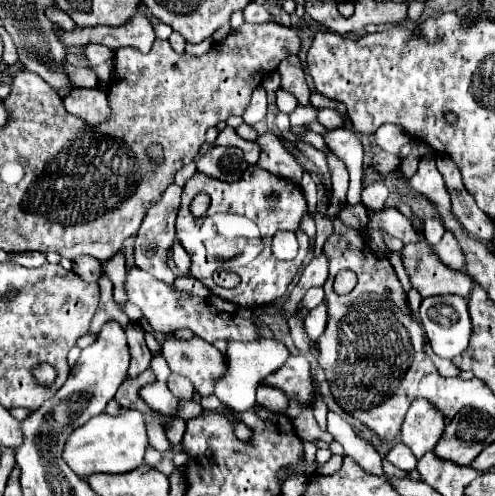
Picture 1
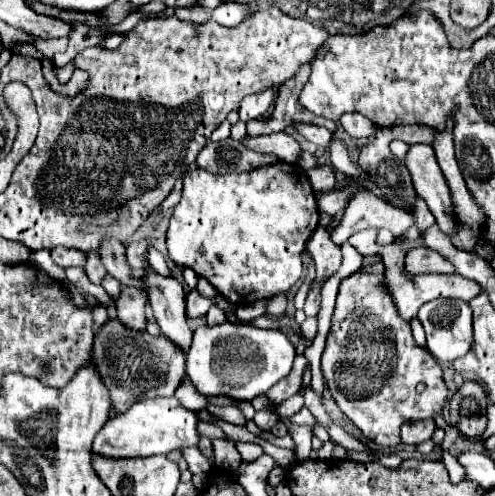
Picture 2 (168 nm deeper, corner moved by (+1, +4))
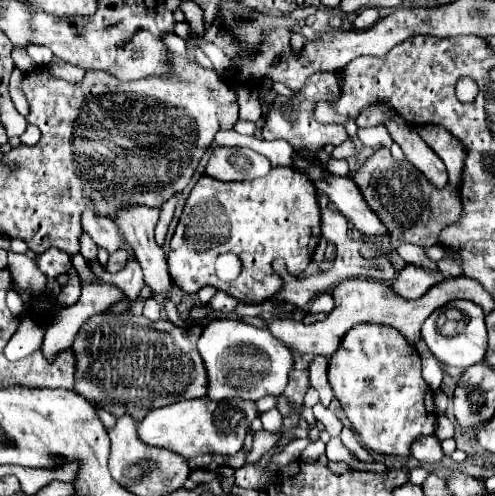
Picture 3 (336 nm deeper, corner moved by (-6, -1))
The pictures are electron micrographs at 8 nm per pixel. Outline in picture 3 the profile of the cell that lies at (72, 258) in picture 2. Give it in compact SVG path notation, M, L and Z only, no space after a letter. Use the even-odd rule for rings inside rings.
M48 249L44 253L38 255L36 265L40 267L42 273L46 273L48 277L48 291L54 291L52 295L58 293L58 285L56 285L56 275L66 273L72 267L72 257L66 251L56 251L56 249Z

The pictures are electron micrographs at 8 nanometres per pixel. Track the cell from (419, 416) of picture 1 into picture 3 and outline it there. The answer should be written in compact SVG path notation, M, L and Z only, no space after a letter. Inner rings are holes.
M434 435L420 437L416 443L412 443L412 457L422 463L440 463L444 453L440 449L440 441Z

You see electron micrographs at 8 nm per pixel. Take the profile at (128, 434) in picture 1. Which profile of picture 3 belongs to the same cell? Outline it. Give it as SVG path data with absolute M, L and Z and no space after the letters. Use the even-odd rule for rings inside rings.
M202 397L192 401L176 401L172 405L148 411L148 415L140 421L138 435L142 443L148 443L152 447L168 447L170 451L184 455L186 459L196 455L206 455L206 453L234 455L240 451L248 425L254 419L256 419L256 409L252 401L224 399L216 403L212 399Z

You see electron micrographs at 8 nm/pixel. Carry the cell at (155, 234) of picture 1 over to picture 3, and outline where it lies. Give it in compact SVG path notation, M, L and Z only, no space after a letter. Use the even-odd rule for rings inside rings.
M118 249L118 251L112 253L110 259L108 259L108 271L110 271L110 273L116 273L116 271L124 269L124 265L128 263L128 259L132 259L132 257L134 257L134 255L130 253L130 249Z

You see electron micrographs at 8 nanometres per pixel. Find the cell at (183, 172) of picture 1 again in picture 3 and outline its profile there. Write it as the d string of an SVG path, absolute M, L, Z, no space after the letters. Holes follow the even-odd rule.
M130 207L130 209L120 209L116 213L116 225L122 231L126 243L132 247L132 251L142 267L144 283L152 289L152 293L164 295L164 293L170 293L170 289L172 289L172 277L168 275L166 255L154 241L154 229L156 229L158 219L160 219L160 209L152 209L152 207Z

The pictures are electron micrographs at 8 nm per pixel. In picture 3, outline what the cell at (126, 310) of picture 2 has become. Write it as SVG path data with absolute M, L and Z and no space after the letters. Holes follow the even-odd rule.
M98 260L88 262L92 272L98 275L103 282L112 283L116 287L120 287L124 291L124 295L130 301L136 301L140 297L140 291L144 287L144 279L142 279L142 271L138 261L130 261L122 271L118 273L108 273L103 271Z

